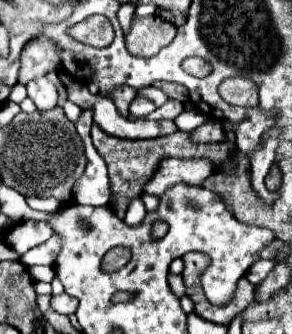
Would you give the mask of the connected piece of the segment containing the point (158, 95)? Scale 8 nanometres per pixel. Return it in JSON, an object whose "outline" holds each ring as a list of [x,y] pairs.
{"outline":[[[153,86],[144,87],[144,90],[138,90],[137,95],[150,99],[156,106],[166,104],[166,100],[168,100],[168,96],[166,96],[162,90]]]}

